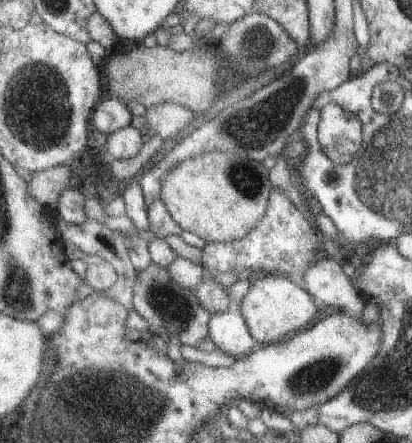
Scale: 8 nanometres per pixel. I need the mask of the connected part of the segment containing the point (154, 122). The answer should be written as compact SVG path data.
M175 103L146 107L144 115L147 117L150 130L164 141L168 138L179 138L179 132L187 128L195 118L192 110Z

